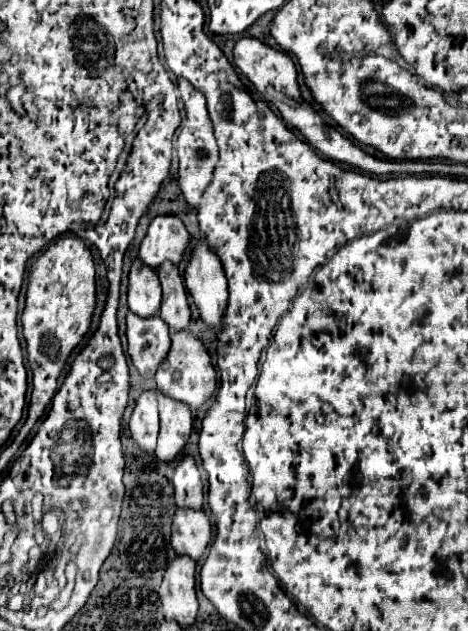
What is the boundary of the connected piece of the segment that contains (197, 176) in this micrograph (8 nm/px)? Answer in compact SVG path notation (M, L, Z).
M177 78L177 88L181 94L181 100L185 104L185 120L183 126L179 130L177 136L177 156L179 156L179 184L183 190L185 200L191 206L199 206L199 200L207 188L207 184L211 182L215 164L219 160L219 150L215 144L215 136L213 136L213 124L209 120L209 112L207 112L207 104L203 100L203 96L199 94L199 90L191 88L191 84L183 78Z

